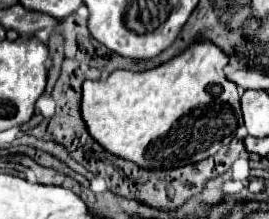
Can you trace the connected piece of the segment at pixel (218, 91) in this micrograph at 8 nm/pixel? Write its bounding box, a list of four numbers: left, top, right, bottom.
[80,43,242,171]

